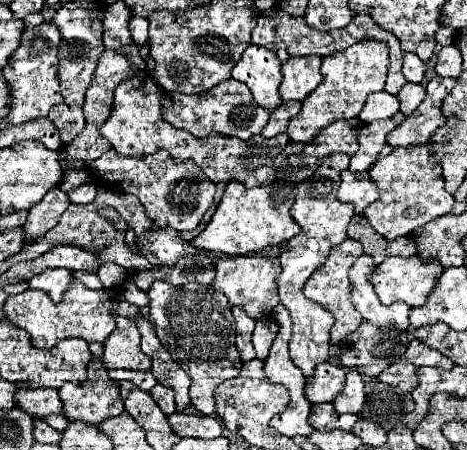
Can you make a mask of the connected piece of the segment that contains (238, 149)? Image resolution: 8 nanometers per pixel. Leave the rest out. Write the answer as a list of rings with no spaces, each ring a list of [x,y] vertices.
[[[138,69],[134,77],[124,79],[114,89],[114,107],[100,131],[110,141],[116,153],[124,157],[134,157],[134,155],[150,155],[164,149],[170,153],[174,163],[186,163],[186,161],[196,163],[206,173],[206,177],[214,183],[240,181],[248,189],[268,185],[276,179],[274,159],[290,141],[286,133],[276,135],[272,139],[254,135],[248,141],[222,137],[220,133],[214,133],[208,137],[194,137],[192,133],[172,127],[168,121],[164,121],[162,95],[164,91],[156,85],[148,69]]]

